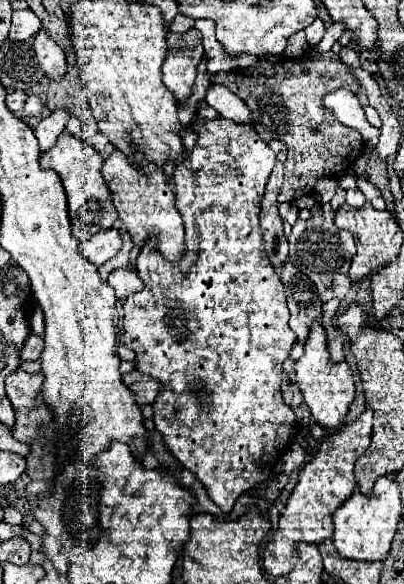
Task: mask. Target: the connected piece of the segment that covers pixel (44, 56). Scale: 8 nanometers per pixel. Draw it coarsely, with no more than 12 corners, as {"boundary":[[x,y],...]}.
{"boundary":[[42,27],[34,37],[40,67],[50,79],[66,71],[66,57]]}

